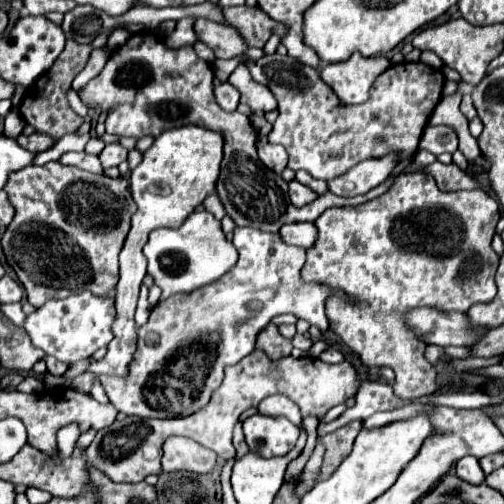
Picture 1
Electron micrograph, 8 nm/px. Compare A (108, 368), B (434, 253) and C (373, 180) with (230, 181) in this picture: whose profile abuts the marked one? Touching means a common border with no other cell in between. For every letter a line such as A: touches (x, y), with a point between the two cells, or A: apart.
A: touches (206, 129)
B: touches (357, 203)
C: touches (357, 194)

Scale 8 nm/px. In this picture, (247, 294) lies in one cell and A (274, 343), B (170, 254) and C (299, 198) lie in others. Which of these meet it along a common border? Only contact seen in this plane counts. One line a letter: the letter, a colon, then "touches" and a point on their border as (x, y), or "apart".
A: touches (258, 333)
B: touches (212, 281)
C: apart

